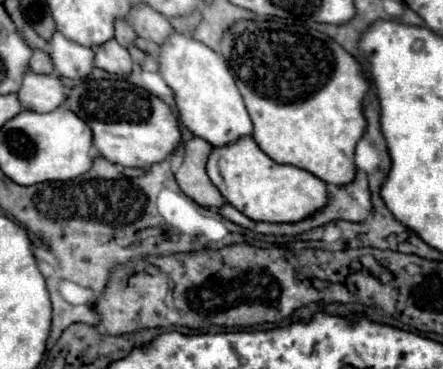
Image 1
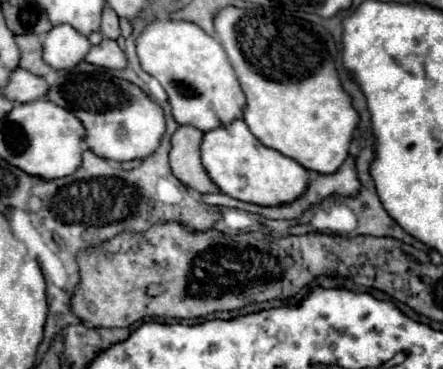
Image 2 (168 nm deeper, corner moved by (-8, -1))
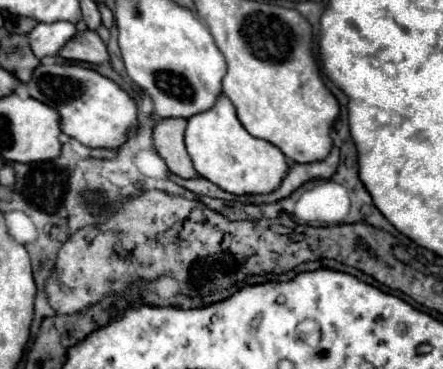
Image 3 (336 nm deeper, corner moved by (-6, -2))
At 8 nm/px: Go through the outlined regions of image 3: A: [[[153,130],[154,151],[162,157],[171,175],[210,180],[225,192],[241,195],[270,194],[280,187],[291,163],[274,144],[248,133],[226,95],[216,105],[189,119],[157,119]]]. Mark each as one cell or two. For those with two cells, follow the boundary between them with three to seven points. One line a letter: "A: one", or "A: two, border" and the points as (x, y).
A: two, border (187, 119), (184, 144), (193, 168), (199, 176)

